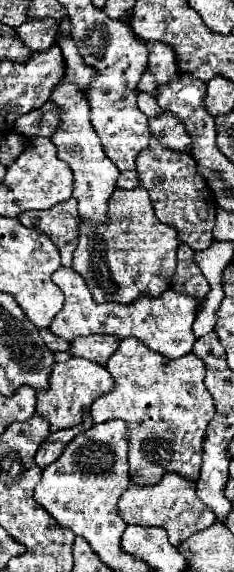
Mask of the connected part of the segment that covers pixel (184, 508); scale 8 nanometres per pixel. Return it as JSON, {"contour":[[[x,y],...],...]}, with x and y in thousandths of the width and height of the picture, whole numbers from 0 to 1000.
{"contour":[[[709,825],[692,839],[650,850],[607,850],[573,836],[556,836],[556,850],[513,871],[513,899],[530,902],[538,916],[692,920],[718,930],[726,948],[744,955],[812,941],[829,930],[872,927],[923,913],[906,892],[880,881],[863,881],[863,874],[838,867],[829,839],[803,839],[752,825]]]}

